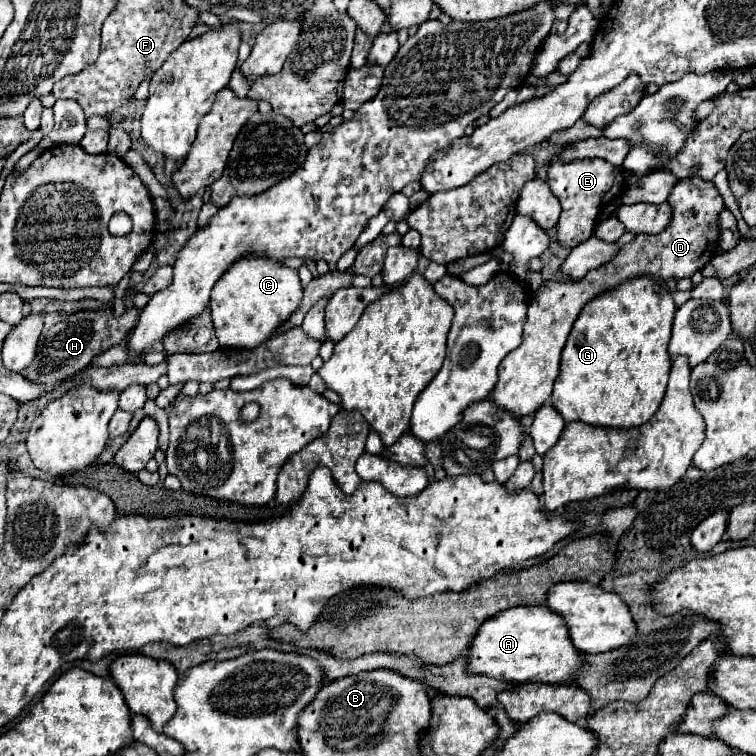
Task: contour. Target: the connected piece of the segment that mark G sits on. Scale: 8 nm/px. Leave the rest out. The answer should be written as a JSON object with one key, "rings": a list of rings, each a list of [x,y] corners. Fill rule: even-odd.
{"rings":[[[634,277],[588,301],[580,311],[566,347],[550,397],[564,421],[630,429],[646,423],[662,403],[670,355],[668,341],[674,299],[654,277]]]}

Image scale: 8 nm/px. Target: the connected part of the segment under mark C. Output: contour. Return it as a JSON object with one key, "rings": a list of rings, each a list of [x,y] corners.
{"rings":[[[256,253],[240,257],[240,261],[236,261],[224,277],[216,281],[208,305],[220,347],[256,349],[296,311],[300,301],[302,285],[296,269],[268,257],[258,257]]]}

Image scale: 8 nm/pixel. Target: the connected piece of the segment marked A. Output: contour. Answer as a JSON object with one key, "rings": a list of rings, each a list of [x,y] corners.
{"rings":[[[546,605],[500,611],[488,623],[480,625],[468,647],[466,673],[470,675],[486,675],[514,683],[570,683],[584,669],[586,665],[582,663],[582,655],[572,647],[564,619],[548,611]]]}

